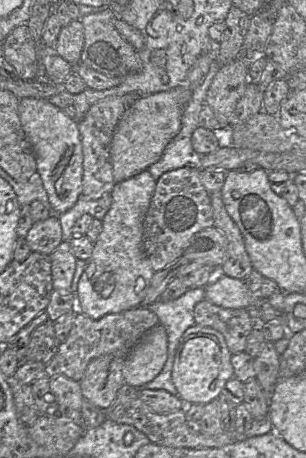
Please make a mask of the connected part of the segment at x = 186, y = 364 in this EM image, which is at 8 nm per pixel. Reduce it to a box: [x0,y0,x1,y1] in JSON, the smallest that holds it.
[172,325,234,404]

